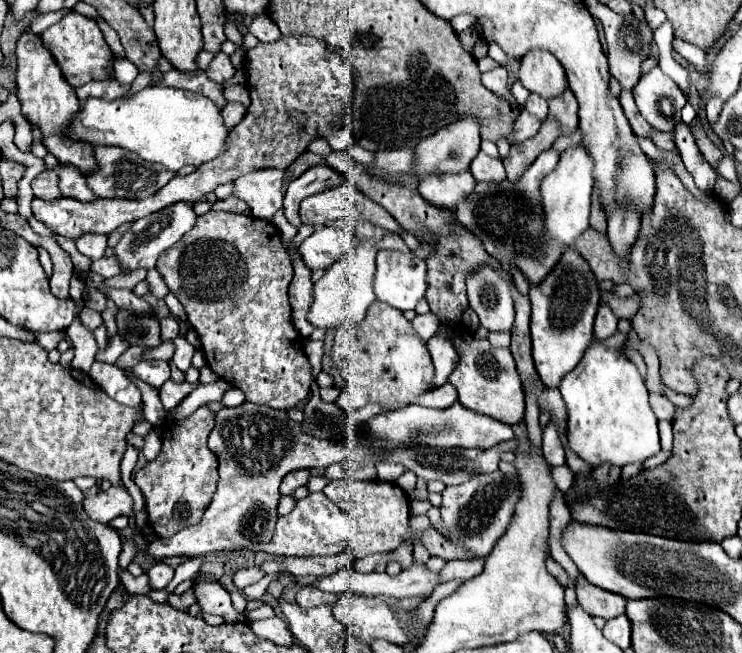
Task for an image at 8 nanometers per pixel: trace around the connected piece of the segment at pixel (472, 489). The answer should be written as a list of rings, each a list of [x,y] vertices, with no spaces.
[[[499,470],[491,474],[477,474],[459,486],[445,486],[441,520],[449,530],[447,538],[453,540],[455,544],[463,544],[463,548],[475,552],[475,556],[487,556],[491,548],[497,544],[497,540],[509,528],[519,498],[521,498],[519,478],[505,476]]]

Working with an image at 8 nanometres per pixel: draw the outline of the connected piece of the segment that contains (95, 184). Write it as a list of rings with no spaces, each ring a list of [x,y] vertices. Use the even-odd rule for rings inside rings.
[[[95,148],[93,156],[97,160],[97,170],[89,172],[85,176],[85,182],[97,198],[131,198],[131,200],[149,198],[175,176],[173,172],[163,172],[159,164],[149,164],[141,160],[133,152],[123,152],[123,148],[121,150],[119,148]]]

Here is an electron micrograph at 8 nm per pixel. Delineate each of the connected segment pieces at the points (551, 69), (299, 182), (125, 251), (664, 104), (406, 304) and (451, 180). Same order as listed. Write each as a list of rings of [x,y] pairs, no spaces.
[[[531,50],[521,58],[521,84],[535,94],[555,98],[567,88],[567,78],[561,62],[545,50]]]
[[[311,166],[307,172],[303,172],[299,178],[291,180],[287,184],[287,192],[283,198],[283,208],[285,208],[285,216],[289,220],[289,224],[293,224],[295,228],[299,228],[299,202],[307,196],[319,194],[323,190],[329,188],[337,188],[345,182],[345,176],[341,172],[335,172],[329,166]]]
[[[175,202],[159,212],[153,212],[151,216],[135,220],[133,228],[125,232],[119,244],[115,246],[115,254],[121,260],[121,266],[125,268],[125,272],[131,272],[135,268],[147,268],[147,270],[153,268],[159,254],[171,248],[185,232],[189,232],[195,226],[197,214],[193,208],[195,208],[195,202]]]
[[[659,66],[641,76],[633,98],[643,118],[663,132],[673,130],[681,122],[681,110],[687,104],[687,96]]]
[[[381,250],[377,254],[377,272],[375,272],[375,294],[381,302],[391,304],[393,308],[405,312],[415,310],[421,298],[427,292],[427,264],[425,260],[413,256],[411,252],[397,252],[397,250]]]
[[[469,170],[457,174],[427,174],[419,176],[419,194],[439,208],[455,208],[457,200],[469,196],[475,188],[475,178]]]

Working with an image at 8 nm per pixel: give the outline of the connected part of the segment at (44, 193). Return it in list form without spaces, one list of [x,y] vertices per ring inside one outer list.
[[[45,170],[41,172],[33,182],[31,182],[31,188],[33,188],[33,194],[37,198],[43,198],[43,200],[53,200],[53,198],[59,198],[61,192],[57,188],[57,174],[53,170]]]

